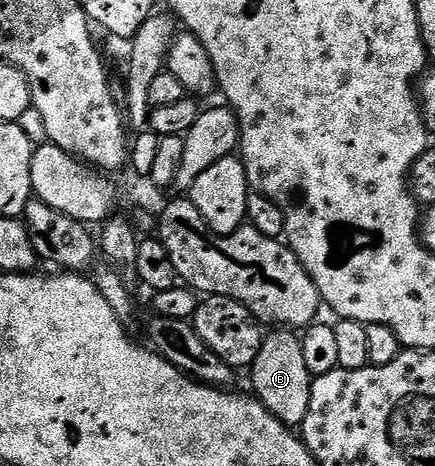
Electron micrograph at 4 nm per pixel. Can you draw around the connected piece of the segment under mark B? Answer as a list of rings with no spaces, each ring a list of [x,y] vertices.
[[[275,330],[271,333],[264,337],[261,352],[249,372],[255,388],[253,392],[275,418],[295,428],[302,425],[307,415],[313,379],[305,365],[300,337],[289,330]]]

